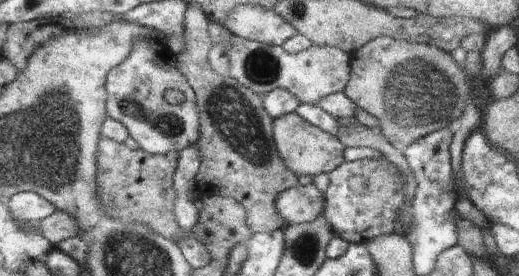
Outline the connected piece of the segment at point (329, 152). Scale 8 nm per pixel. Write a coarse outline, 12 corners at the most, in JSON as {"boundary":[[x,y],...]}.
{"boundary":[[295,112],[272,119],[279,156],[299,177],[346,161],[336,136]]}

